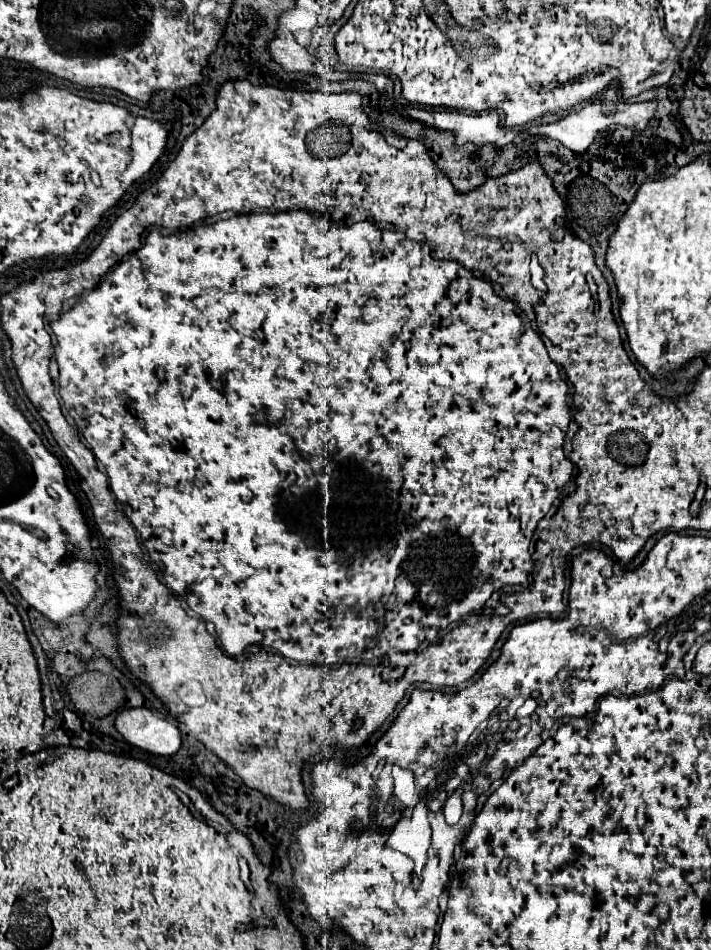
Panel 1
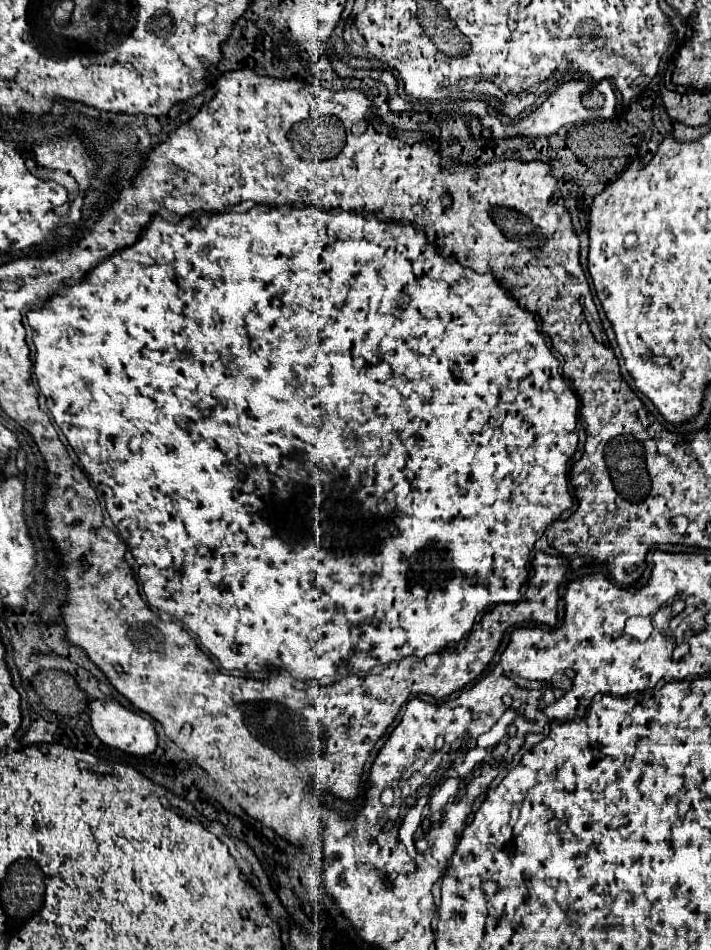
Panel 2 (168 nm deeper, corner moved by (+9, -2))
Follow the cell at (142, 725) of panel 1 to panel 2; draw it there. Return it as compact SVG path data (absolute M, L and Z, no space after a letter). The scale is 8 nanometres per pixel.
M116 701L90 703L92 727L98 739L132 755L150 755L158 745L154 725Z

